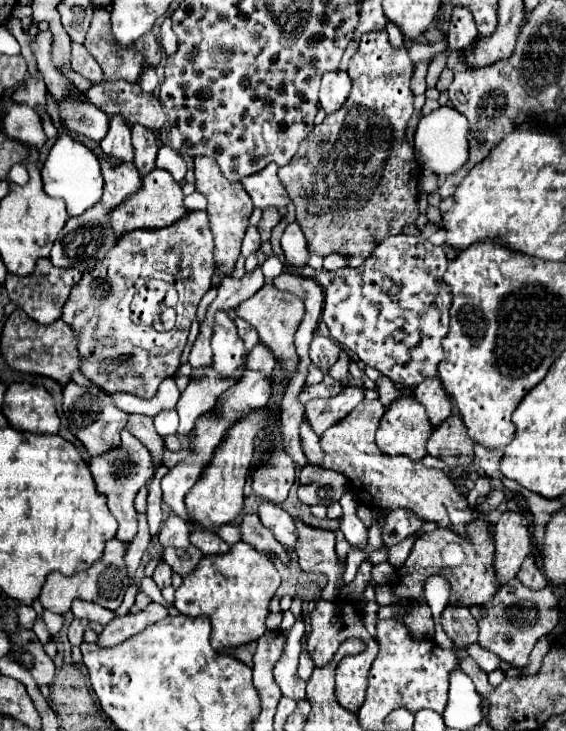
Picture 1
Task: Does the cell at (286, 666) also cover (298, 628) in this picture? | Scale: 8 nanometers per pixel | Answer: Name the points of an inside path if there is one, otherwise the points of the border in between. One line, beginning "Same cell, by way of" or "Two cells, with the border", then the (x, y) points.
Same cell, by way of (292, 647)

